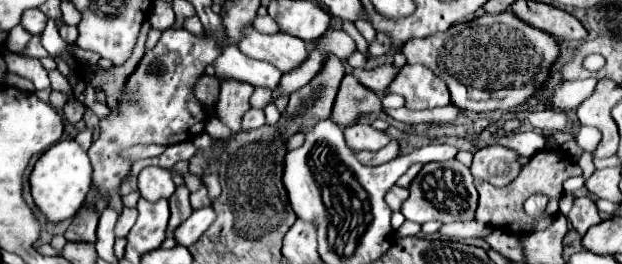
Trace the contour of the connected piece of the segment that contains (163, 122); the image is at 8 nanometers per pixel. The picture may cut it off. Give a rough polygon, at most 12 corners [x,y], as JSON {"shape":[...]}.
{"shape":[[163,31],[89,147],[95,199],[119,215],[133,145],[205,127],[193,83],[213,37]]}

